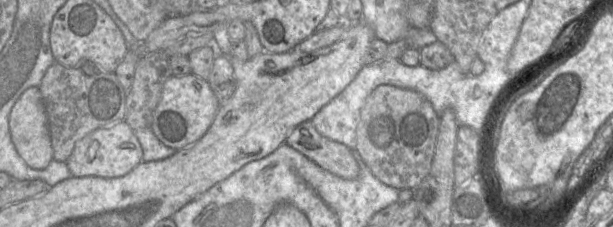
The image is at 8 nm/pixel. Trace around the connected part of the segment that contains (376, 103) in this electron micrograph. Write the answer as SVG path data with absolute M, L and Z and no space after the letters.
M380 85L367 97L356 129L356 150L373 175L382 183L402 190L414 189L428 175L435 154L440 116L422 94L392 85Z

